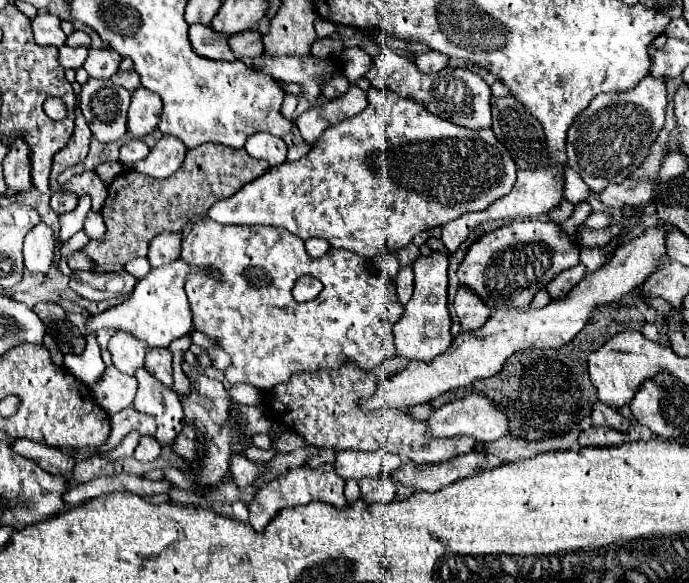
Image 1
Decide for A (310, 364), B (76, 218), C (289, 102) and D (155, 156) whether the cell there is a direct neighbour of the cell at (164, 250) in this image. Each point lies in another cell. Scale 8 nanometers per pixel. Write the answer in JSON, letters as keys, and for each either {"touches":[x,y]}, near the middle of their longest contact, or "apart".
{"A":{"touches":[180,249]},"B":"apart","C":"apart","D":"apart"}

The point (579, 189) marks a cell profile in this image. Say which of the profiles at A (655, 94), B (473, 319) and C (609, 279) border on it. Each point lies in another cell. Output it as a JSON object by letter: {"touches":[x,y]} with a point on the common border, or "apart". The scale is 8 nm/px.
{"A":{"touches":[580,176]},"B":"apart","C":"apart"}

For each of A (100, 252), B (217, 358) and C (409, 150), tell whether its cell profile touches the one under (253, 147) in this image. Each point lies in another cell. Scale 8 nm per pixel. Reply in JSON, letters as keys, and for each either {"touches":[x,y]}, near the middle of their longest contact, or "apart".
{"A":{"touches":[256,157]},"B":"apart","C":{"touches":[279,164]}}

